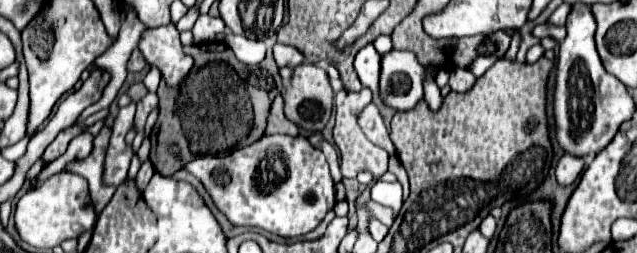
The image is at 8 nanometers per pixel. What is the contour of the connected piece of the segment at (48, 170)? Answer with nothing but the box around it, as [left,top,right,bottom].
[31,132,95,188]

